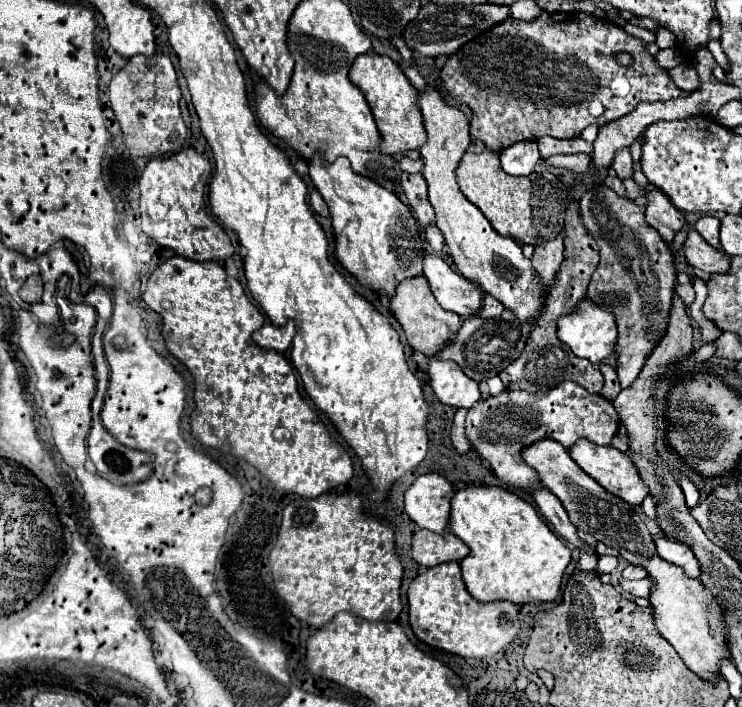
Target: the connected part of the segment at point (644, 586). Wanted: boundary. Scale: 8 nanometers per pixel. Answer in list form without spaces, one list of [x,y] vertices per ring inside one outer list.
[[[619,578],[619,586],[625,590],[625,592],[629,592],[629,594],[633,594],[635,598],[637,596],[643,596],[643,598],[649,598],[649,578],[643,578],[643,580],[627,580],[627,578]]]

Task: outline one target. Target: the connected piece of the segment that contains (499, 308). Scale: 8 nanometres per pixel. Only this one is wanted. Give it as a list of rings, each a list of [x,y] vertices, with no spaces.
[[[485,294],[485,296],[483,296],[483,308],[481,308],[479,316],[483,316],[483,318],[495,318],[495,316],[499,316],[503,310],[505,310],[505,306],[503,306],[499,300],[495,300],[493,296]]]

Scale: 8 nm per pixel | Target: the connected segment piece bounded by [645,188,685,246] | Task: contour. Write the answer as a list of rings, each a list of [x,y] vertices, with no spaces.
[[[649,188],[647,200],[647,224],[651,224],[661,234],[661,238],[671,246],[675,234],[685,226],[685,216],[657,188]]]

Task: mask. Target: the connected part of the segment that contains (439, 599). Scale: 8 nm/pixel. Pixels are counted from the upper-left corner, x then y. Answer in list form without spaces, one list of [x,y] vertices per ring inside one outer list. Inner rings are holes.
[[[445,562],[441,566],[421,572],[407,591],[409,624],[413,634],[427,646],[439,648],[463,658],[487,658],[501,652],[513,642],[519,632],[519,608],[515,604],[477,604],[461,580],[461,568],[457,562]]]

